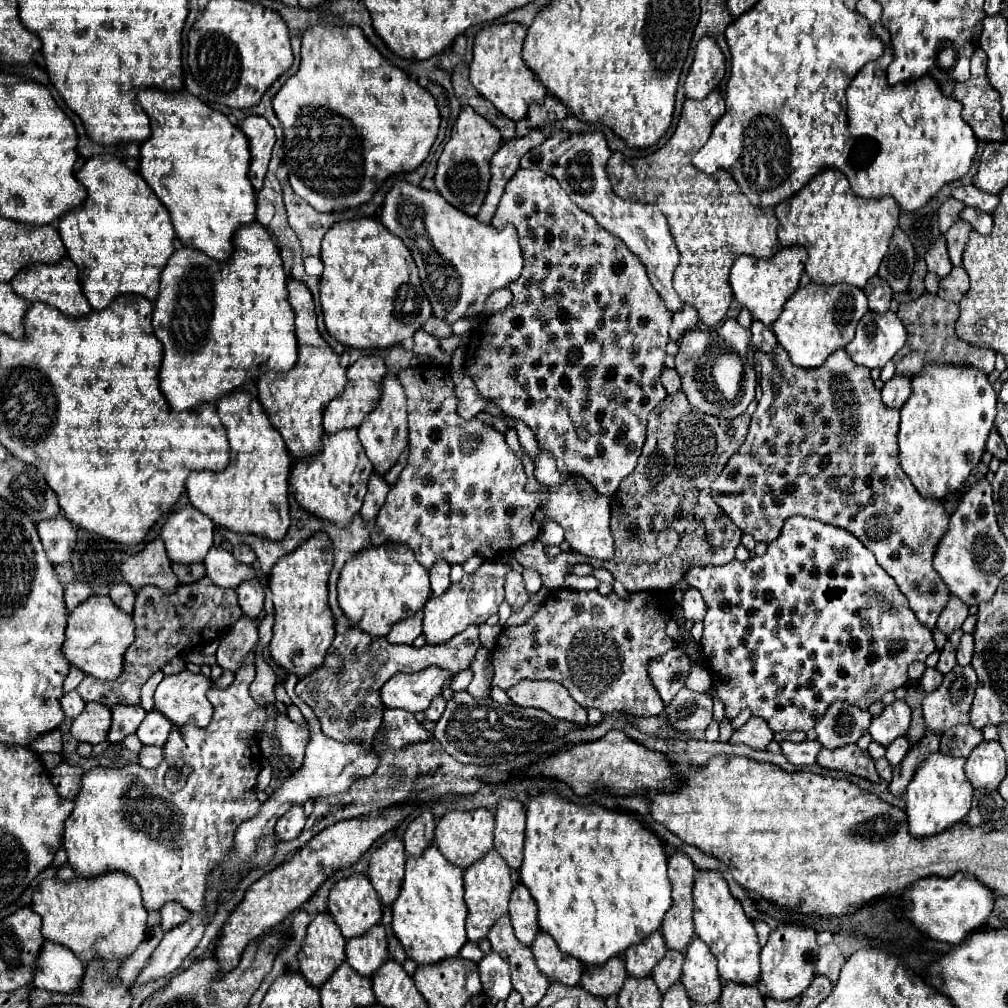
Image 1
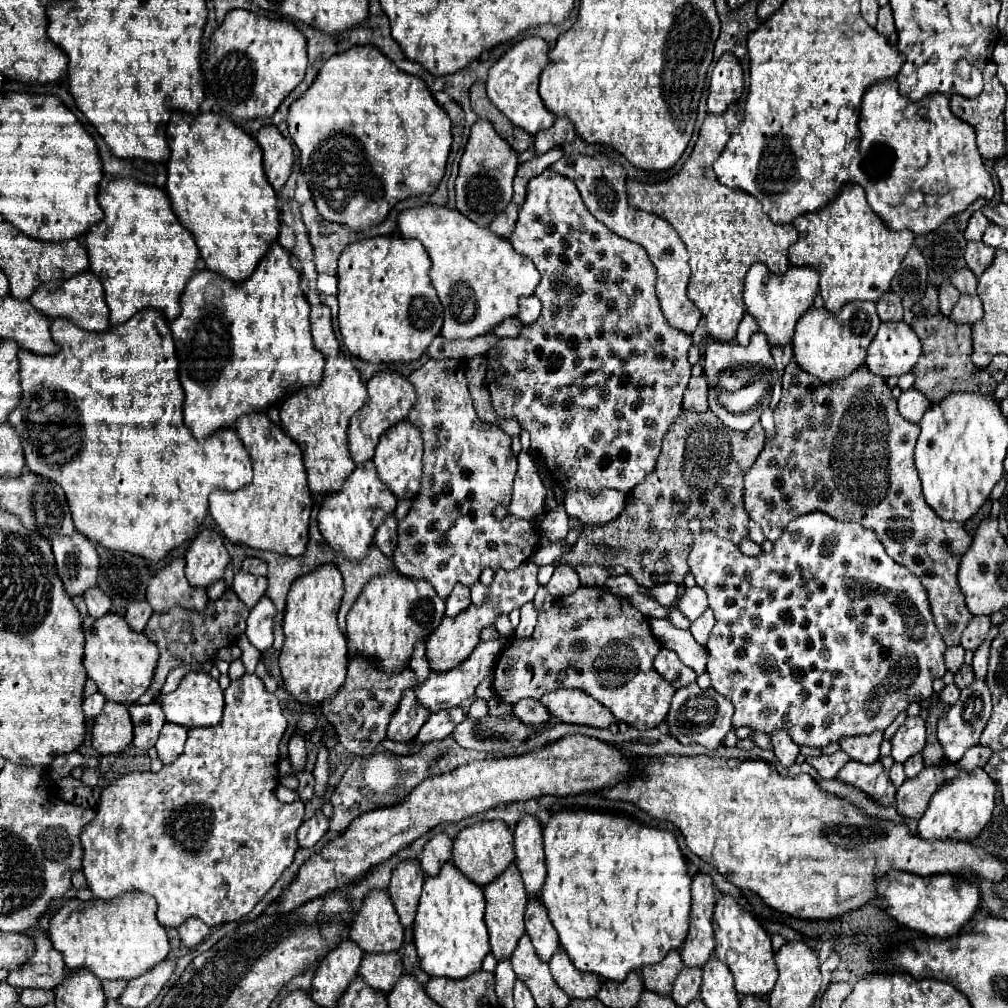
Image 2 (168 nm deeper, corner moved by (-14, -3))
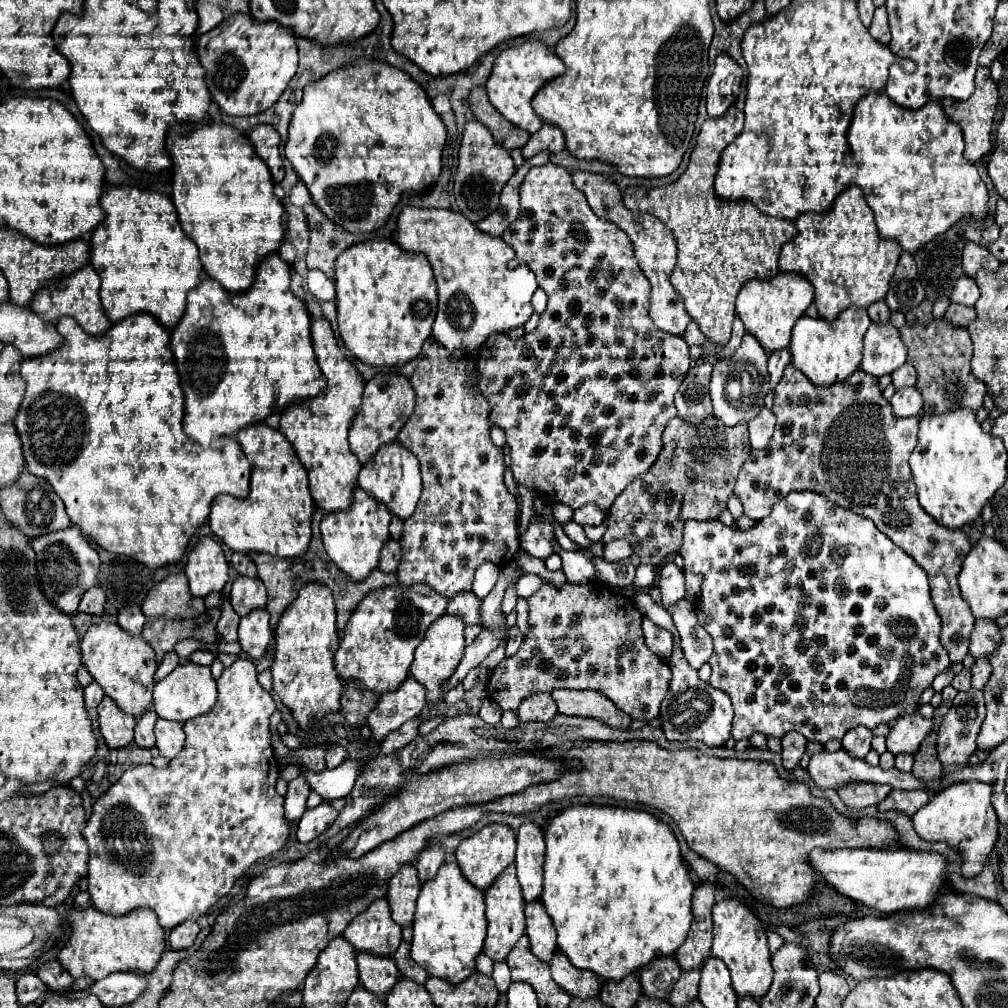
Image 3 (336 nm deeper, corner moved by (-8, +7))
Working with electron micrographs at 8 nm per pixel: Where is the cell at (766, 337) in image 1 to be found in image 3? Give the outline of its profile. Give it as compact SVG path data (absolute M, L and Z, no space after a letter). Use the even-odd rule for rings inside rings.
M788 348L780 350L780 352L772 352L768 358L768 374L770 374L770 390L776 388L776 384L782 378L784 368L790 364L790 352Z

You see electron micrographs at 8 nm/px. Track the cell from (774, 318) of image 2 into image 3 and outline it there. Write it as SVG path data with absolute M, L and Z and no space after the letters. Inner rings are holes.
M780 272L778 276L766 282L760 280L746 282L736 298L736 316L744 322L746 332L752 334L770 354L790 344L792 328L796 320L804 316L806 308L812 304L812 298L814 298L814 286L806 278L802 278L800 274Z

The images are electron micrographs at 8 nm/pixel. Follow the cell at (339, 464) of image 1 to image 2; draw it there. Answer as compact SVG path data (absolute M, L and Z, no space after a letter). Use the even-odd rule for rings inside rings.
M370 460L364 468L354 468L354 472L346 476L342 490L324 494L318 512L318 528L334 550L344 552L352 560L358 560L366 556L366 550L374 540L376 528L394 508L396 498L394 494L390 494L390 488L378 478L378 470L374 470L374 460Z

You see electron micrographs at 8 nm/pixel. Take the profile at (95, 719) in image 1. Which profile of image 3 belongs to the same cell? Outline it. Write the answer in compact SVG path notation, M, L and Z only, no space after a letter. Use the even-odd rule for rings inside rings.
M104 696L98 706L100 716L100 732L108 744L108 748L126 748L134 740L136 720L122 712L112 698Z

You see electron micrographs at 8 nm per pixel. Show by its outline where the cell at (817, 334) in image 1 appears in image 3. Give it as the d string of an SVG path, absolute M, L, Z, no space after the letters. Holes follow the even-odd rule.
M848 308L834 322L802 316L794 326L790 342L794 368L798 368L816 386L830 386L834 382L846 380L852 372L860 368L862 340L868 326L870 318L864 308Z

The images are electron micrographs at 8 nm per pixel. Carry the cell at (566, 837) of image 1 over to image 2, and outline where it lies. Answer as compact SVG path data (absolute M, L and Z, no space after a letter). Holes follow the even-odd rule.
M558 810L552 812L548 824L544 826L544 852L546 852L546 882L540 892L540 900L546 906L550 920L560 936L560 944L564 952L570 956L572 964L582 970L582 972L594 972L596 976L602 976L606 980L616 980L622 982L630 970L640 970L646 964L656 964L660 962L672 948L680 948L686 934L688 934L688 916L690 916L690 874L686 868L686 860L678 848L678 842L672 832L658 830L644 826L636 822L631 817L622 816L622 814L607 813L604 811L576 810Z

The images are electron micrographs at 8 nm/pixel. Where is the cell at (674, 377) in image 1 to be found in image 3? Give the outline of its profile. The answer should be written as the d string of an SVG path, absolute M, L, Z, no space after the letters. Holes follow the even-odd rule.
M700 362L694 368L690 368L684 382L680 384L676 392L676 410L684 422L700 424L702 420L714 414L708 396L710 376L712 376L712 364Z

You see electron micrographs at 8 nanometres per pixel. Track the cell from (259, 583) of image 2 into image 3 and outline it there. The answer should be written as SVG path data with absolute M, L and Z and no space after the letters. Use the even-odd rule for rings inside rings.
M238 576L232 584L230 602L232 608L238 612L238 616L246 616L248 612L256 608L266 608L266 588L262 580Z

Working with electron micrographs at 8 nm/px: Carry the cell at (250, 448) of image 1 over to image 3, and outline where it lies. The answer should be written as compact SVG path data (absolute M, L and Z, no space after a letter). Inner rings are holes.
M266 424L244 428L236 434L236 440L252 466L250 494L244 500L226 494L216 496L208 516L210 530L232 552L260 552L276 558L302 556L312 540L310 524L314 502L308 490L308 474L296 458L292 444L284 434Z

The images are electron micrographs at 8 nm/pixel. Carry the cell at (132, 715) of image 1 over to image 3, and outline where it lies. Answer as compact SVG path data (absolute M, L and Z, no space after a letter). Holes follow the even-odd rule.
M148 710L138 722L136 722L136 734L134 734L134 742L140 746L140 748L154 748L156 746L156 736L154 736L154 724L156 724L158 716L154 710Z

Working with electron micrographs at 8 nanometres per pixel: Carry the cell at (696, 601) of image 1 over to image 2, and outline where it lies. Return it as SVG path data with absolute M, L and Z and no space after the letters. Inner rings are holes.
M694 586L694 588L686 588L684 590L684 596L678 598L676 602L676 608L680 612L684 612L684 616L688 620L696 620L698 616L704 614L704 610L708 608L708 602L706 602L706 592L700 588L700 586Z

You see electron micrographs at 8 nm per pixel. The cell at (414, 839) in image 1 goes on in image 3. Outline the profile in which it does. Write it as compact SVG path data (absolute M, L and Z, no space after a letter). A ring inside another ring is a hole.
M432 844L432 848L424 850L418 858L418 864L416 864L416 870L418 870L418 878L420 882L428 882L436 876L438 868L444 864L444 850L438 846L438 844Z

